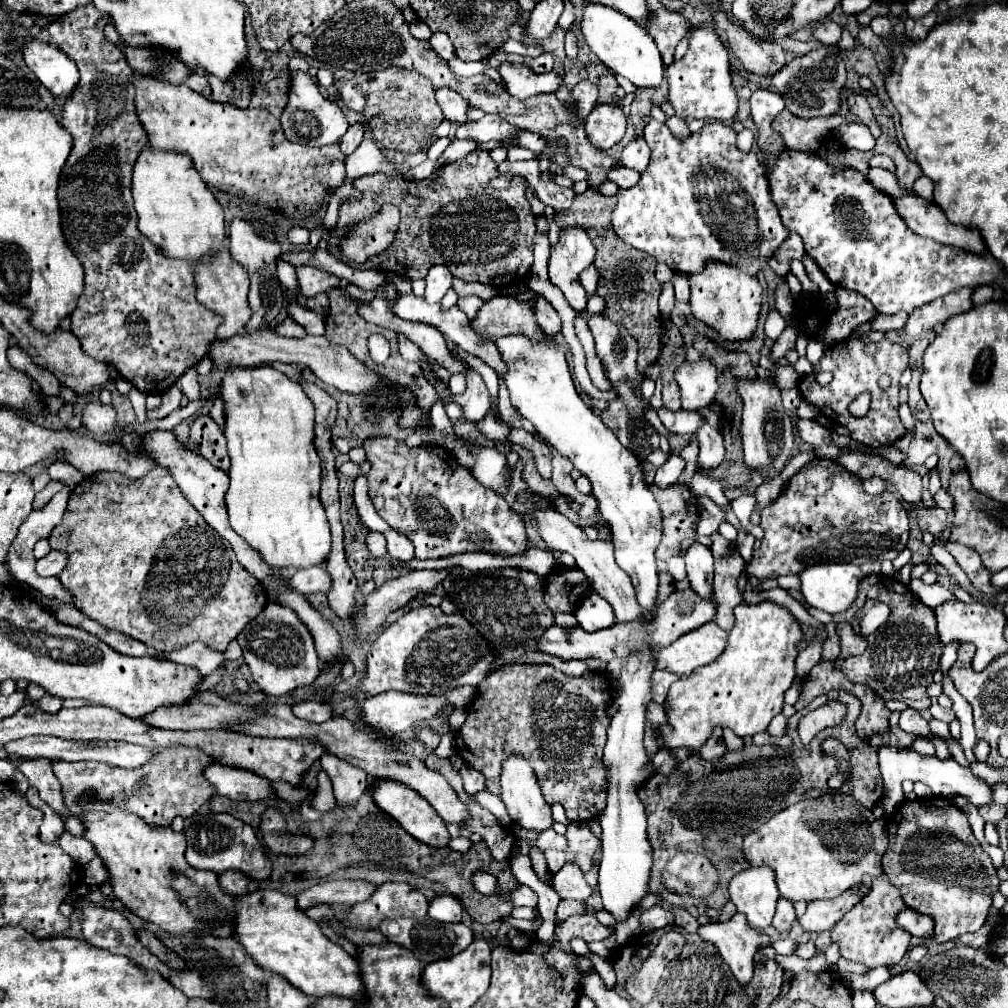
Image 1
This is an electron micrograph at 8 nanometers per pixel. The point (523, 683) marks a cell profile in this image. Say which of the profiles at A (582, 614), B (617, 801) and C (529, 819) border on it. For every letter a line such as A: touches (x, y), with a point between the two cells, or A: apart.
A: apart
B: touches (605, 768)
C: touches (532, 769)

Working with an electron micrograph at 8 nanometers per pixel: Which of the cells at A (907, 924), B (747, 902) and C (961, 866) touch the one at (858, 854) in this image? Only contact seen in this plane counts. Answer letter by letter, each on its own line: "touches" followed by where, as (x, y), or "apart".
A: apart
B: touches (774, 875)
C: touches (887, 846)

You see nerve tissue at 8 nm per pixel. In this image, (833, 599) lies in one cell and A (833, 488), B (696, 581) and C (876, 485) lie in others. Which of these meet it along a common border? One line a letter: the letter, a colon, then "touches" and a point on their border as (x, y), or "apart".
A: touches (829, 564)
B: apart
C: apart

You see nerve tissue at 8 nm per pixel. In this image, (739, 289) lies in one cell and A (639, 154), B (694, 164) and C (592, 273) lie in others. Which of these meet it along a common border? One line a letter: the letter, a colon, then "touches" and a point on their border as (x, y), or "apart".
A: apart
B: touches (723, 264)
C: apart

